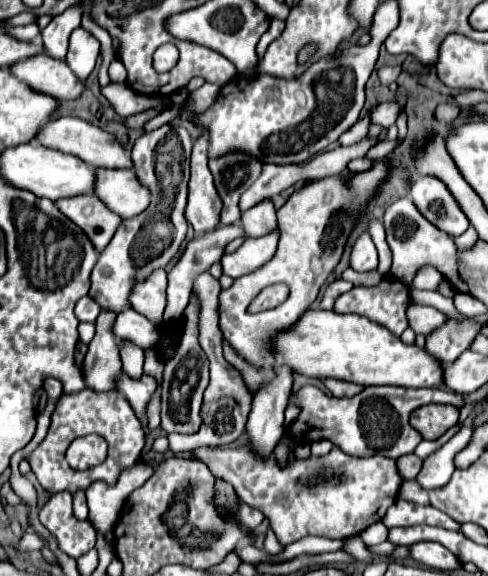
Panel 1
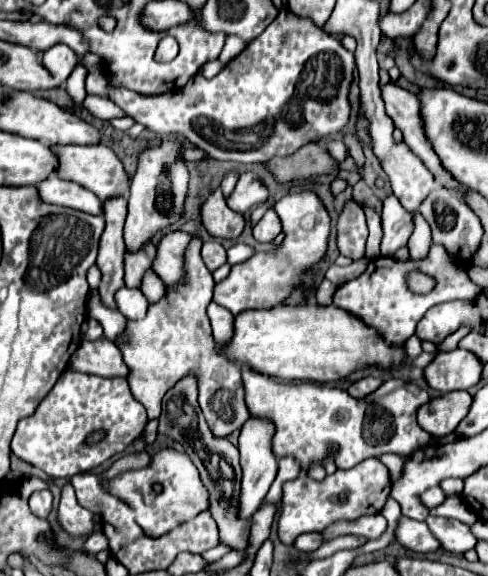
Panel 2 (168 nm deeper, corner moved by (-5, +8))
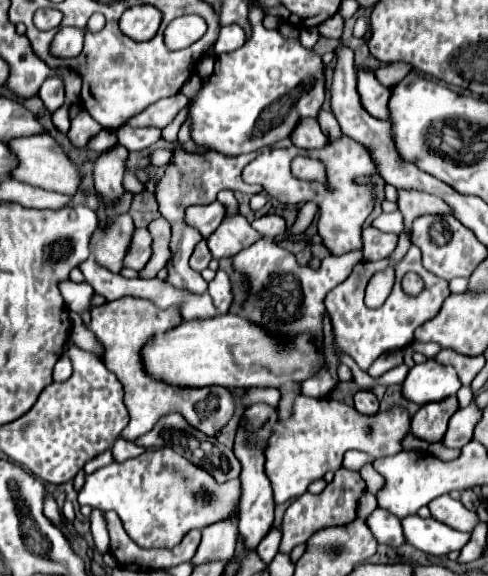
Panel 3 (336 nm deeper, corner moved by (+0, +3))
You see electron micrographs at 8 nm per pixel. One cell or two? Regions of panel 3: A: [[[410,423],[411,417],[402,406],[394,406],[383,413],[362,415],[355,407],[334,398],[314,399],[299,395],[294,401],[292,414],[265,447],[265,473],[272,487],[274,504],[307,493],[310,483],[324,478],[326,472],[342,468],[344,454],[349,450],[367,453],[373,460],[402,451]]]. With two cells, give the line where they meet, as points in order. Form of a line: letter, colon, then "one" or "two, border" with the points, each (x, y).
A: one

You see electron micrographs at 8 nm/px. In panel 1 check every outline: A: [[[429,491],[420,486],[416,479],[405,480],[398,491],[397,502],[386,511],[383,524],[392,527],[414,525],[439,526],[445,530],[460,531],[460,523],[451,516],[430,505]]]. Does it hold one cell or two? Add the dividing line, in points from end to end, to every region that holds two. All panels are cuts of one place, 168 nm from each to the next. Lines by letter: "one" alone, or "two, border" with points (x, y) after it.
A: two, border (398, 499), (401, 498), (420, 505), (429, 505)

